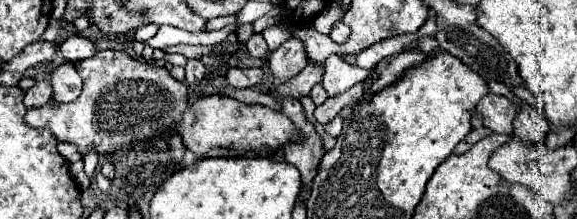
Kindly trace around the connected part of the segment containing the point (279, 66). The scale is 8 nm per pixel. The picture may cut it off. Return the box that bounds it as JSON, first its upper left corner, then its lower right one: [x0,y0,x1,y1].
[269,37,307,79]

